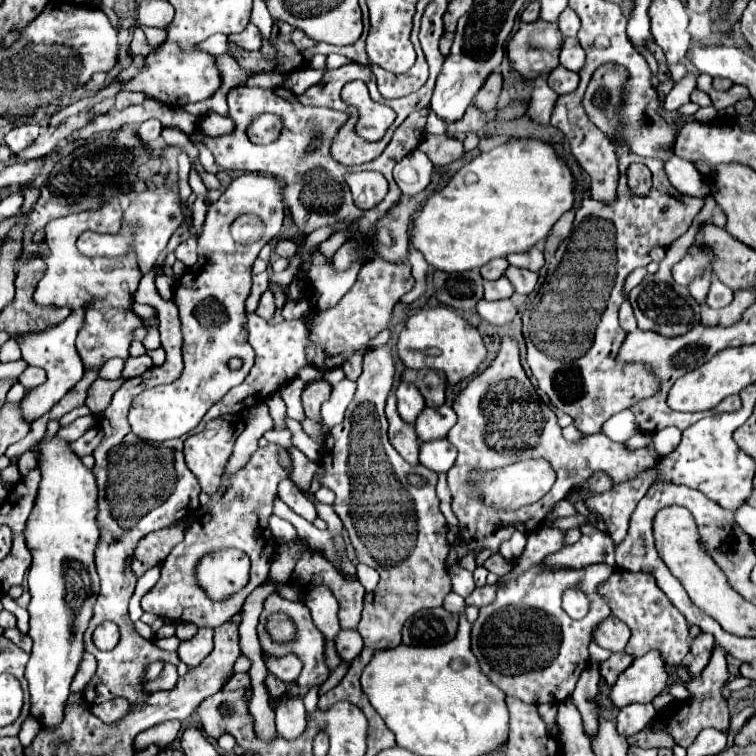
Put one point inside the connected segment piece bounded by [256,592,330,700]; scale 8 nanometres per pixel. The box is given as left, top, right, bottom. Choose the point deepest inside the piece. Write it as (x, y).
(310, 645)

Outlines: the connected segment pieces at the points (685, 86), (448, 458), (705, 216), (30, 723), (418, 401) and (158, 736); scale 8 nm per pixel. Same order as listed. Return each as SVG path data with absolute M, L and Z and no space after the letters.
M686 62L686 66L688 66L686 78L682 78L680 82L676 82L676 86L670 90L670 94L668 94L668 96L664 98L664 102L662 102L662 108L664 108L666 112L674 112L674 110L678 110L682 104L690 102L690 92L696 88L698 70L696 70L690 62Z
M438 438L436 442L420 442L420 464L428 466L436 474L448 472L454 460L456 448L446 438Z
M708 196L704 200L704 208L702 212L696 216L694 224L690 226L690 230L676 242L672 242L672 246L666 250L666 258L662 260L662 266L656 274L648 274L630 294L628 294L628 302L634 308L634 316L640 324L642 330L652 330L658 332L662 336L680 336L684 332L688 332L692 326L696 326L700 322L700 302L696 298L692 298L692 306L690 306L690 292L684 286L678 286L676 282L672 282L672 266L688 252L688 246L692 246L692 242L696 240L696 230L700 228L702 222L710 220L712 210L716 208L716 202Z
M28 716L28 718L24 720L24 724L22 724L20 734L18 734L20 744L22 744L22 746L30 746L30 744L32 744L32 738L36 738L38 732L40 732L40 722L38 722L36 718Z
M400 382L398 390L396 390L396 396L398 396L398 414L402 416L404 422L414 424L416 416L424 408L424 398L422 398L420 390L414 384Z
M162 722L162 724L156 724L144 732L140 732L134 740L134 748L136 750L144 750L148 748L150 744L156 744L160 748L168 748L176 736L178 736L178 730L180 730L180 722Z

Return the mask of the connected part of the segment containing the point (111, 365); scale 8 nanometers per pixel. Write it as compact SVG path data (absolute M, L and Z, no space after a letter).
M108 360L102 370L100 370L100 376L104 379L114 380L121 377L122 370L124 368L124 360Z

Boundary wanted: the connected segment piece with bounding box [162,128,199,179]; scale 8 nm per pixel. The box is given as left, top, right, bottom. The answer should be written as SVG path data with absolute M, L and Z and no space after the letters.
M164 128L162 130L162 138L166 142L166 158L169 164L170 178L176 178L176 155L186 152L189 159L195 160L198 157L198 148L188 140L188 136L184 132L180 132L178 128Z

